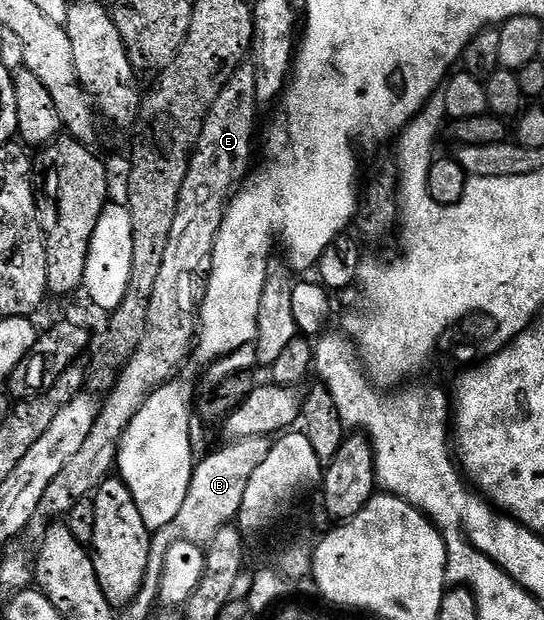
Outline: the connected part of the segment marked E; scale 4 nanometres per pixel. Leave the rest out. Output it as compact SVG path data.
M253 67L237 68L216 98L212 110L206 116L198 146L190 158L188 174L184 178L184 186L180 190L180 202L176 210L176 219L172 222L172 234L168 234L168 247L164 250L164 262L160 265L160 275L156 278L156 287L152 290L152 298L148 302L148 322L144 326L144 338L140 338L140 346L132 354L125 368L118 373L114 387L105 393L101 401L98 417L92 426L92 434L88 434L80 446L80 451L69 460L68 466L48 482L48 490L44 490L44 498L40 498L40 506L26 527L24 540L31 546L37 545L44 538L46 529L51 522L64 518L76 506L76 502L93 497L99 486L111 479L118 463L118 448L122 444L122 436L128 430L132 418L144 406L144 402L160 386L169 384L179 375L178 372L192 356L196 348L196 337L200 323L202 303L206 297L206 287L210 281L212 258L218 231L222 220L226 217L226 208L234 197L236 189L247 179L251 171L250 159L254 156L254 119L258 116L260 101L256 94L256 78Z

